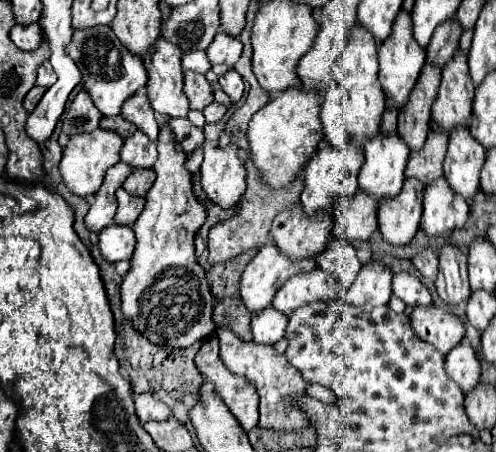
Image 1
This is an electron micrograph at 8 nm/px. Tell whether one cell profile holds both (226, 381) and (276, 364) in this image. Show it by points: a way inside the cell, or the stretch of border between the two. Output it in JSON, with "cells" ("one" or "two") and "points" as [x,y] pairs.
{"cells":"two","points":[[215,332],[220,347],[219,357],[223,360],[223,363],[234,374],[242,375],[253,383],[259,394],[258,424]]}

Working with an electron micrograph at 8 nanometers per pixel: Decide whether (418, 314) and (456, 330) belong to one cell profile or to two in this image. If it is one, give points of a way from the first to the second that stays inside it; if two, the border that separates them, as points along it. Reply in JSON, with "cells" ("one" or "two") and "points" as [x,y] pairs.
{"cells":"one","points":[[429,320]]}

